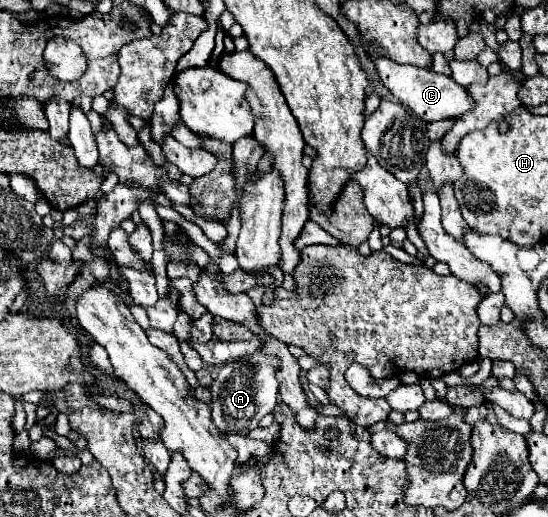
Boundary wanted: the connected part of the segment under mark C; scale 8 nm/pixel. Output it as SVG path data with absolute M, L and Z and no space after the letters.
M377 58L375 68L381 76L381 82L393 92L393 96L401 104L411 108L425 122L455 118L455 116L461 116L463 112L467 112L467 108L471 108L471 96L467 96L467 90L463 86L459 86L457 82L453 82L451 76L437 74L437 72L425 70L425 68L407 66L407 64L405 66L393 64L387 58Z

